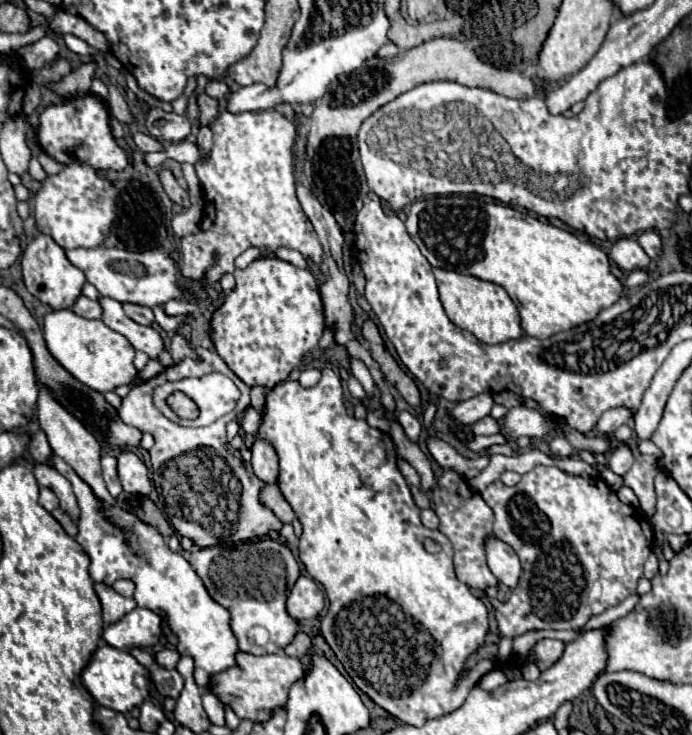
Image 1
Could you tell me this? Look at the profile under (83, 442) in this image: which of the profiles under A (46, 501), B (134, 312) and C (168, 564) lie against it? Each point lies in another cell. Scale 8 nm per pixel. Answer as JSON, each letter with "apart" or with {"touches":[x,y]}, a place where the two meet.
{"A":"apart","B":"apart","C":{"touches":[83,480]}}

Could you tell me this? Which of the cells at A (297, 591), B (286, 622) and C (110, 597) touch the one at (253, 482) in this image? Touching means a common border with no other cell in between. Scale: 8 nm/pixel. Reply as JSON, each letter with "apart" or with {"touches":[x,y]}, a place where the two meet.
{"A":"apart","B":{"touches":[231,544]},"C":"apart"}

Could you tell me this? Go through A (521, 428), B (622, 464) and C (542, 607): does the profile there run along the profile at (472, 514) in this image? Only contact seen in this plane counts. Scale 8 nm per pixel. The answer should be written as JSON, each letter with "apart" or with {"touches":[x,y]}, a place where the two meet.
{"A":"apart","B":"apart","C":{"touches":[490,509]}}

